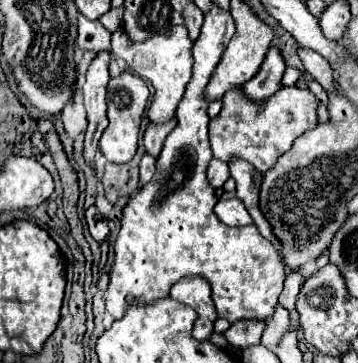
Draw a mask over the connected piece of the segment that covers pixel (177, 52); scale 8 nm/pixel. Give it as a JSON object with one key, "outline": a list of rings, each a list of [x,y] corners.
{"outline":[[[174,26],[164,36],[152,36],[146,42],[128,42],[124,32],[116,30],[112,34],[112,48],[136,76],[148,80],[154,86],[154,100],[148,108],[148,120],[154,124],[172,120],[178,102],[182,100],[184,90],[192,80],[192,40],[188,38],[188,30],[184,26]]]}

